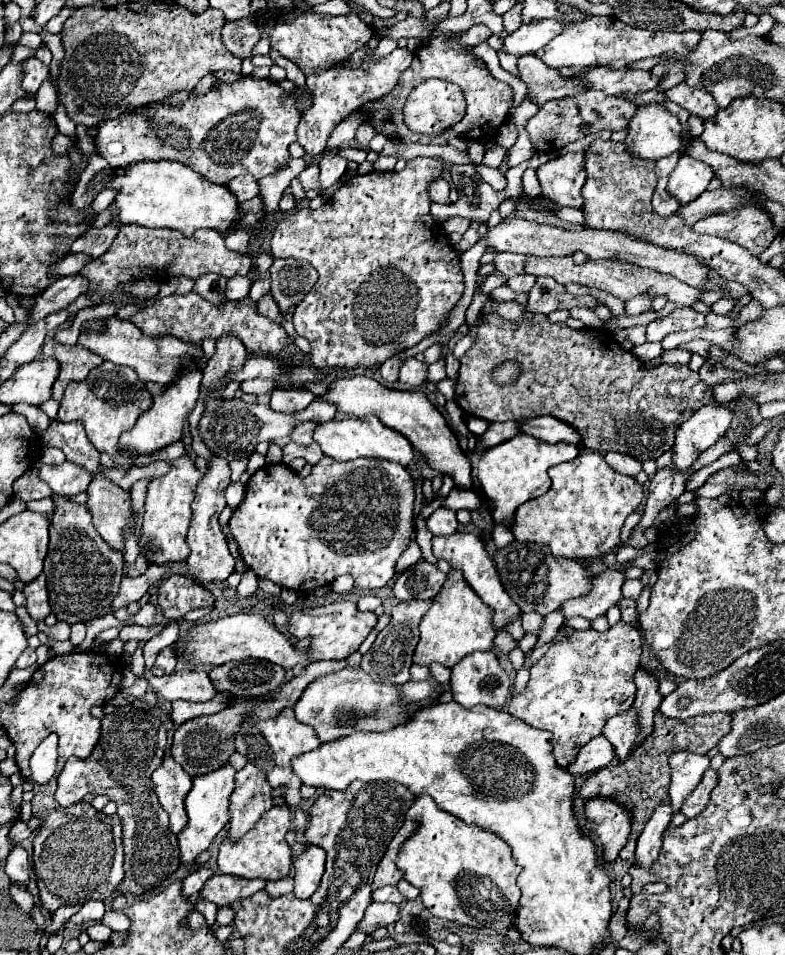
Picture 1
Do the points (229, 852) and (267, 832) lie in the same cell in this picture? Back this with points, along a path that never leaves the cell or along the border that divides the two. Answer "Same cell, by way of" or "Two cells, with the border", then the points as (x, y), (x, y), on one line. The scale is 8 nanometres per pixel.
Same cell, by way of (252, 848)

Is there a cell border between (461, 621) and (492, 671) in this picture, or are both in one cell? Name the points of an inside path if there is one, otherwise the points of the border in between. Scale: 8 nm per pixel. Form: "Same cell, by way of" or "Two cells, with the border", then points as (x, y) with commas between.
Two cells, with the border (451, 670), (462, 659), (470, 656), (470, 653), (493, 650)

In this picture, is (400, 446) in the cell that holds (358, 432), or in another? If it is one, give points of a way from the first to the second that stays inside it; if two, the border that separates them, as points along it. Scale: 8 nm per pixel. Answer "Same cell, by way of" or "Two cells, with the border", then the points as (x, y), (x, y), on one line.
Same cell, by way of (379, 441)

